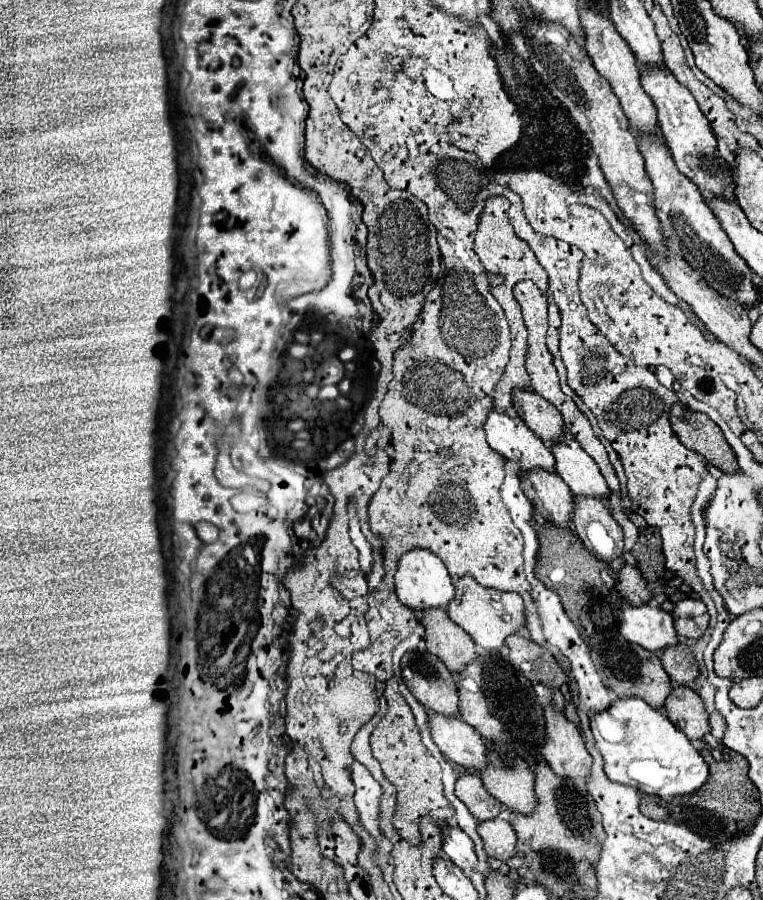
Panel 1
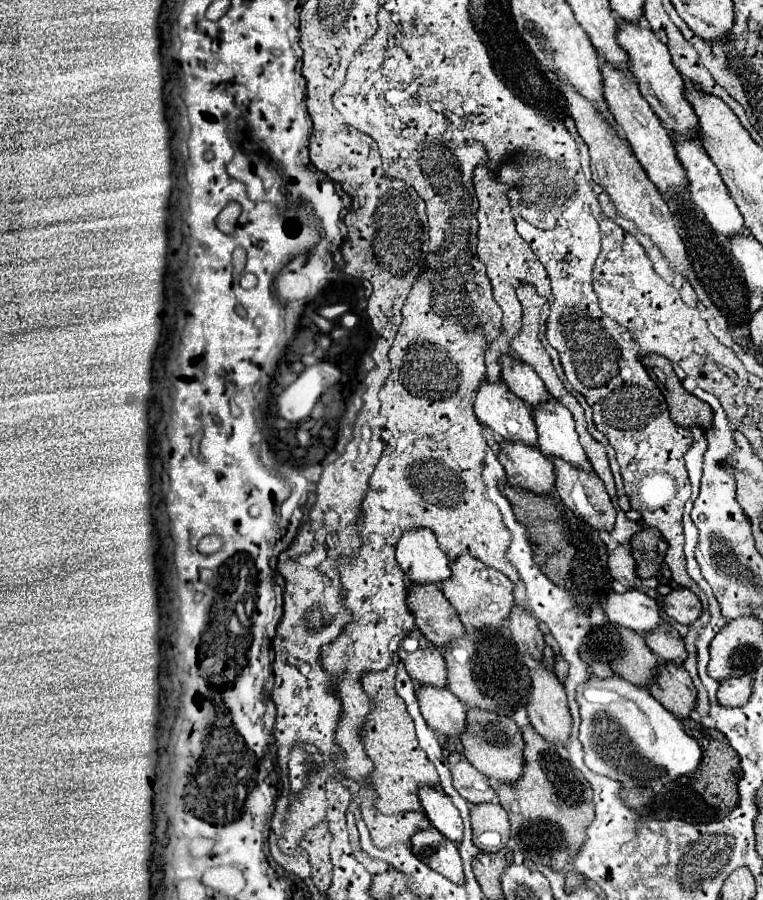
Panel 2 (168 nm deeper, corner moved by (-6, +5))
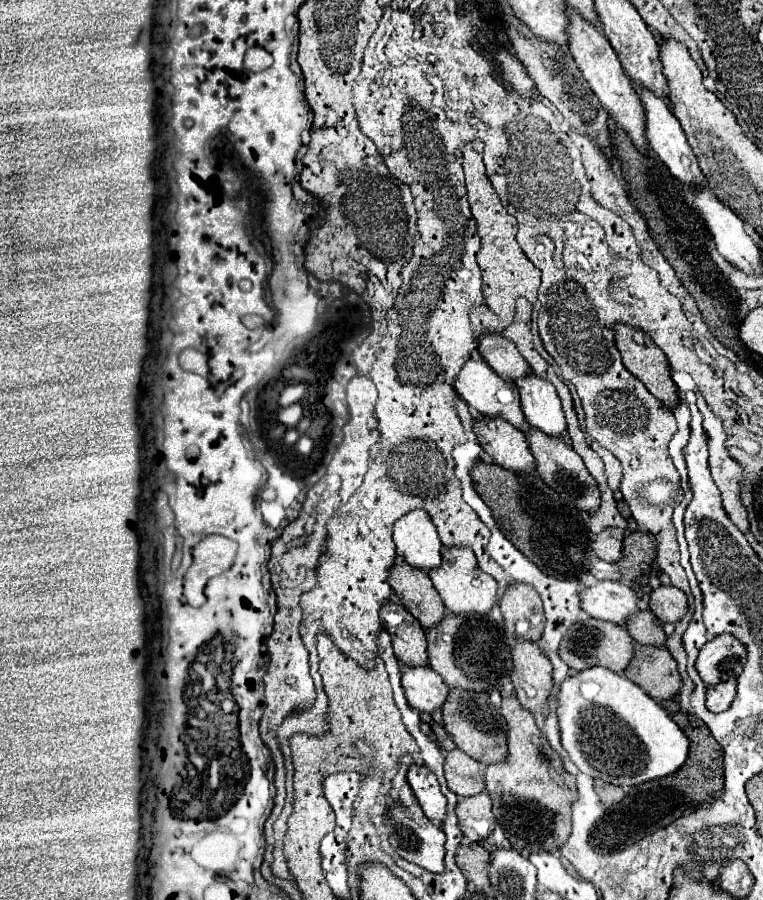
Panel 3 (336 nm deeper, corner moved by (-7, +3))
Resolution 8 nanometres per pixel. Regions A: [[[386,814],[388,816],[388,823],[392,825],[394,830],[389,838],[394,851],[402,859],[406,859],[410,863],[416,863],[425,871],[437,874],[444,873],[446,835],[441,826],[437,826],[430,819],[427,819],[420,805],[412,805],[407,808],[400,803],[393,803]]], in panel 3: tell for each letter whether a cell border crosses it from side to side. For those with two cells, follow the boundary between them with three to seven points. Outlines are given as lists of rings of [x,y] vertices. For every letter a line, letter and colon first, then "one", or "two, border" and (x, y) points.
A: one

